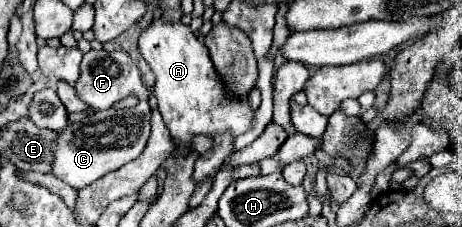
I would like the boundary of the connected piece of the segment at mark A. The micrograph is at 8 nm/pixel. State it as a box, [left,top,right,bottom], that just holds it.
[138,18,254,156]

